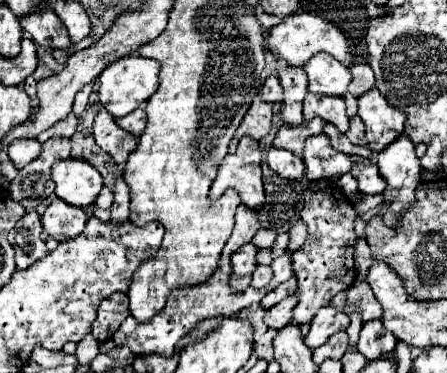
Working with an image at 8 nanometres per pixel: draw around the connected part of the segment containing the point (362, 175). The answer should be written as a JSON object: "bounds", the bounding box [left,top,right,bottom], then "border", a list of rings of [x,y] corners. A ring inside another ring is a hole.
{"bounds":[350,164,386,194],"border":[[[354,164],[350,174],[358,180],[360,194],[382,194],[386,190],[386,182],[382,182],[382,176],[378,174],[378,168],[374,164],[370,166]]]}

